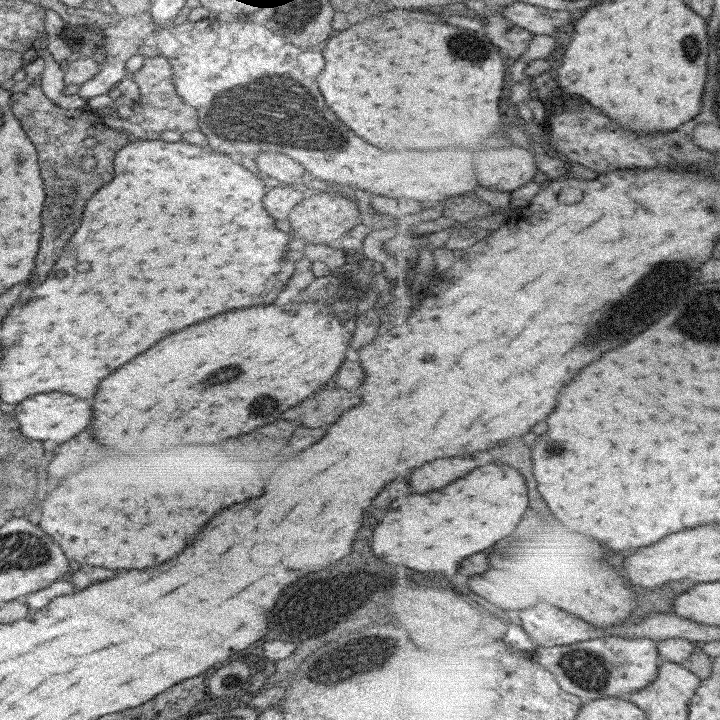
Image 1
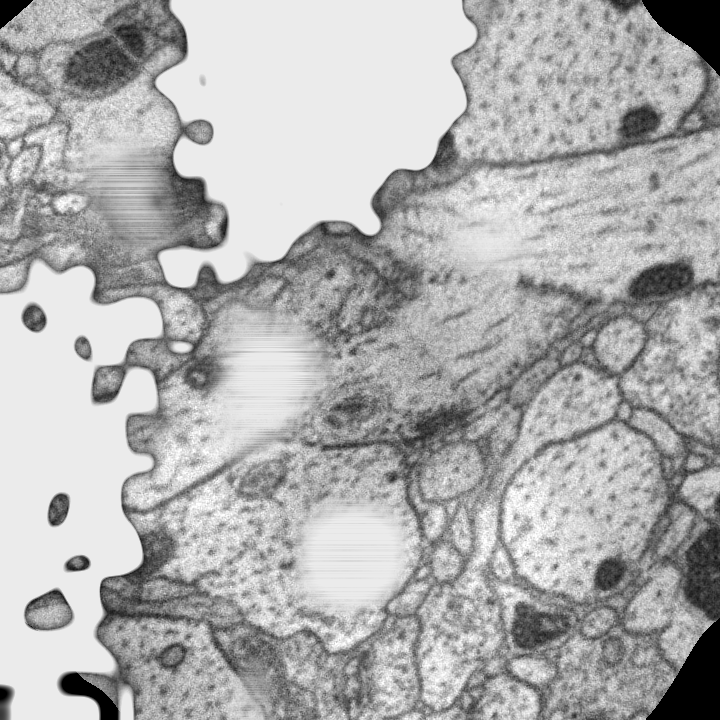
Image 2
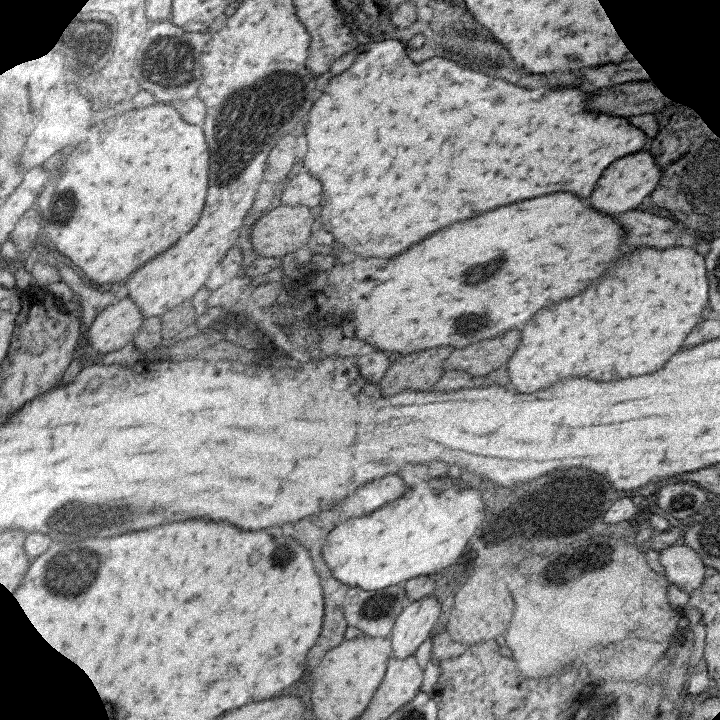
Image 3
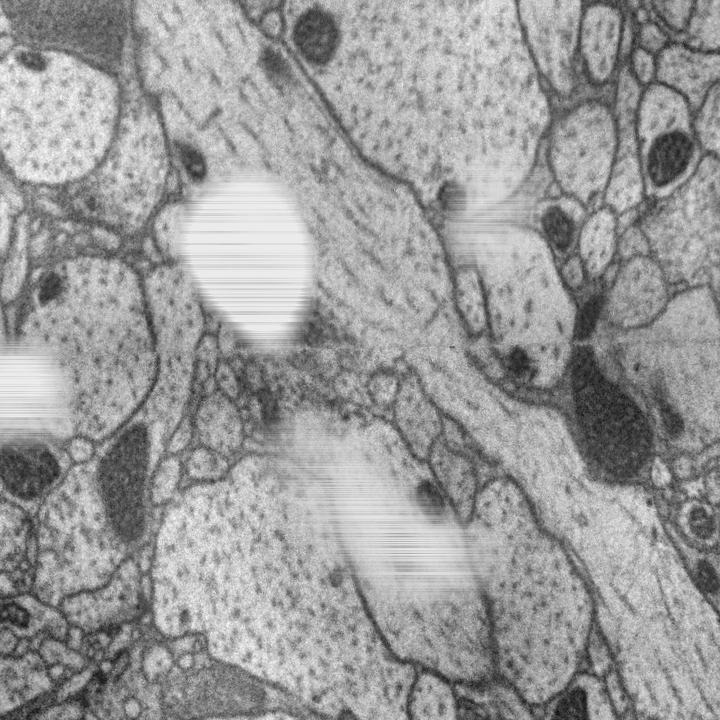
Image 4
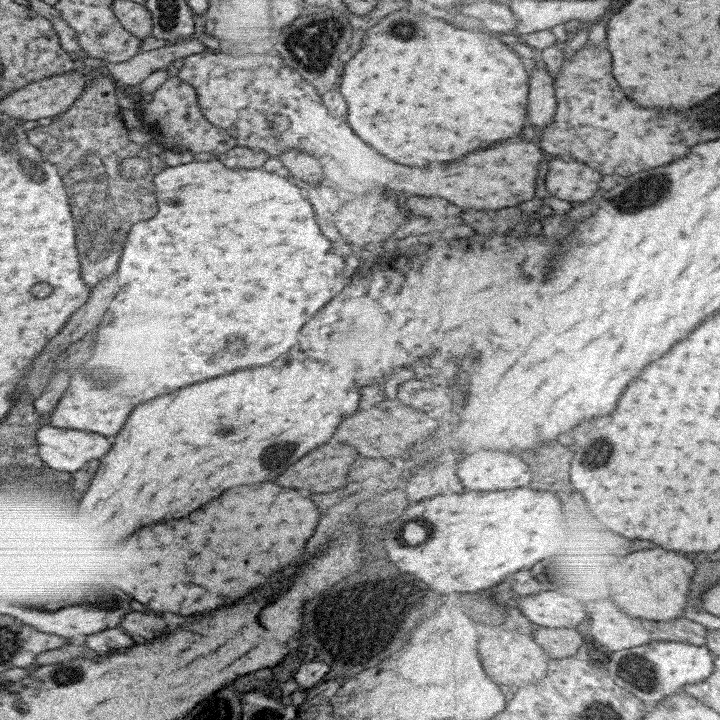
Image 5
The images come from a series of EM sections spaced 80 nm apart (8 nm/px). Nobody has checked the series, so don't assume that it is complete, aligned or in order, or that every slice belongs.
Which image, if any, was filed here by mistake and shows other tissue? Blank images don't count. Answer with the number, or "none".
none

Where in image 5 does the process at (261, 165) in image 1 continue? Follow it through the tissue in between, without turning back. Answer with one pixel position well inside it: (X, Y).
(307, 167)

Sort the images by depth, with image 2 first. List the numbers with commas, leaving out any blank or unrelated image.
2, 5, 4, 3, 1

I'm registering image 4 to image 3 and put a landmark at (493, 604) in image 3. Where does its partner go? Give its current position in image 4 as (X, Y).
(637, 312)

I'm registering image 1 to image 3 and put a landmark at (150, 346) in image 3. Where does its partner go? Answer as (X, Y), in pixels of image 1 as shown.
(502, 206)

